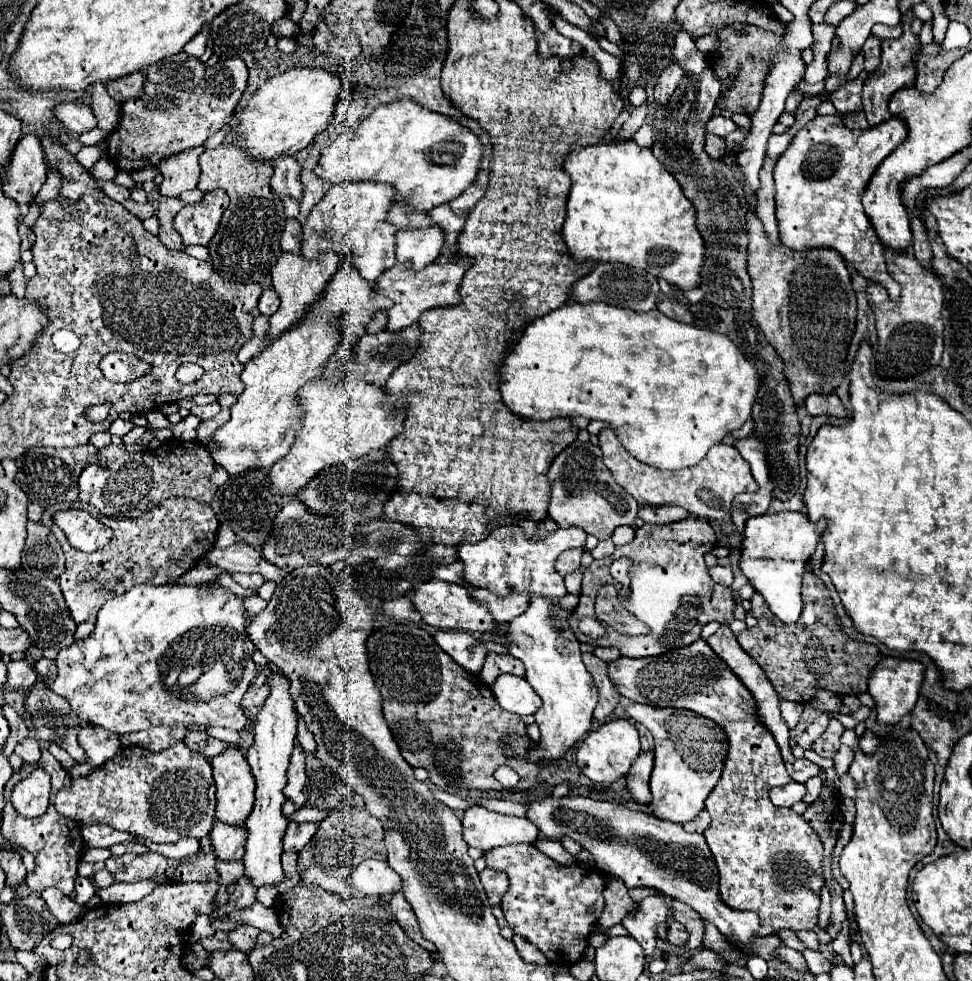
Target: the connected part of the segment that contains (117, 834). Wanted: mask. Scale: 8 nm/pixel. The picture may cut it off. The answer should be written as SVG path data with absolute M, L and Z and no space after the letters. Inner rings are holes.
M87 825L87 827L83 827L83 839L85 839L87 847L111 847L115 843L127 841L127 837L133 839L135 835L111 829L109 825Z

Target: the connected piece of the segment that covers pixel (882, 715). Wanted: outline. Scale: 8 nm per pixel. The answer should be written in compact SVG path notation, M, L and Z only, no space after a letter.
M895 657L881 659L869 677L869 693L877 703L877 721L885 725L895 725L903 715L911 713L911 709L915 707L917 695L919 695L921 679L923 679L921 663L907 661L907 659L895 659Z

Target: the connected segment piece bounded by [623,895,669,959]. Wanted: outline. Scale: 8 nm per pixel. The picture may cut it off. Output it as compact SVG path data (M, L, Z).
M649 895L639 903L639 909L633 911L633 915L627 915L623 919L623 927L631 937L635 937L635 941L639 941L647 959L653 957L655 951L655 927L667 919L667 913L669 907L665 905L665 901L659 895Z

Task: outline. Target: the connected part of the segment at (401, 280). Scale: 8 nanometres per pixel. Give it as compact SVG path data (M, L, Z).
M451 253L447 257L439 257L435 263L427 265L427 269L421 269L421 271L411 271L407 267L401 267L399 263L395 267L391 267L389 271L385 271L375 283L375 293L383 293L383 297L391 297L391 301L393 301L391 309L385 309L385 313L387 313L385 331L393 333L397 329L405 329L405 327L417 323L417 319L421 317L423 311L457 305L461 301L459 283L465 275L465 269L469 269L469 265L473 263L469 257L465 261L467 261L467 267L463 263L463 257L457 257Z

